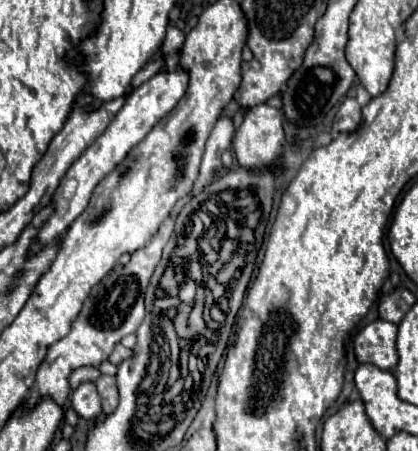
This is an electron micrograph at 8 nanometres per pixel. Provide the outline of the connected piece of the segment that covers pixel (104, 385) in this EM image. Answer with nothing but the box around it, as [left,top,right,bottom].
[96,375,118,415]

